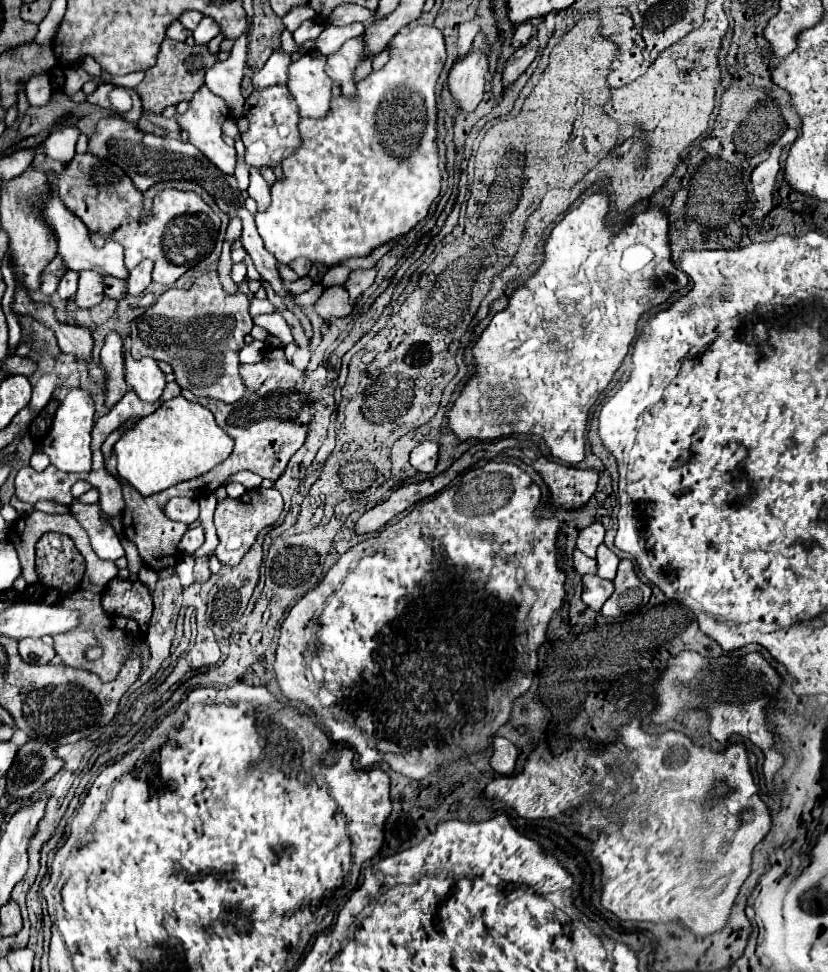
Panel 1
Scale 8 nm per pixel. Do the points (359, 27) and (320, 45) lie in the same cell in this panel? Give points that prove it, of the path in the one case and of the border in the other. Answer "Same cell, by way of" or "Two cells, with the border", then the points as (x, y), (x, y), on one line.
Same cell, by way of (339, 38)

